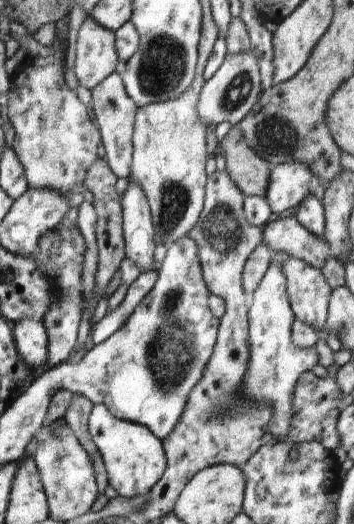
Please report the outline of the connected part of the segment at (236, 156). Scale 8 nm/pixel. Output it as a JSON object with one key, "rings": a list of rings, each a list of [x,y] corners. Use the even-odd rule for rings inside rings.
{"rings":[[[233,126],[219,142],[219,151],[227,159],[226,171],[231,181],[243,191],[245,196],[265,197],[269,191],[271,159],[260,159],[245,143],[241,131]]]}

